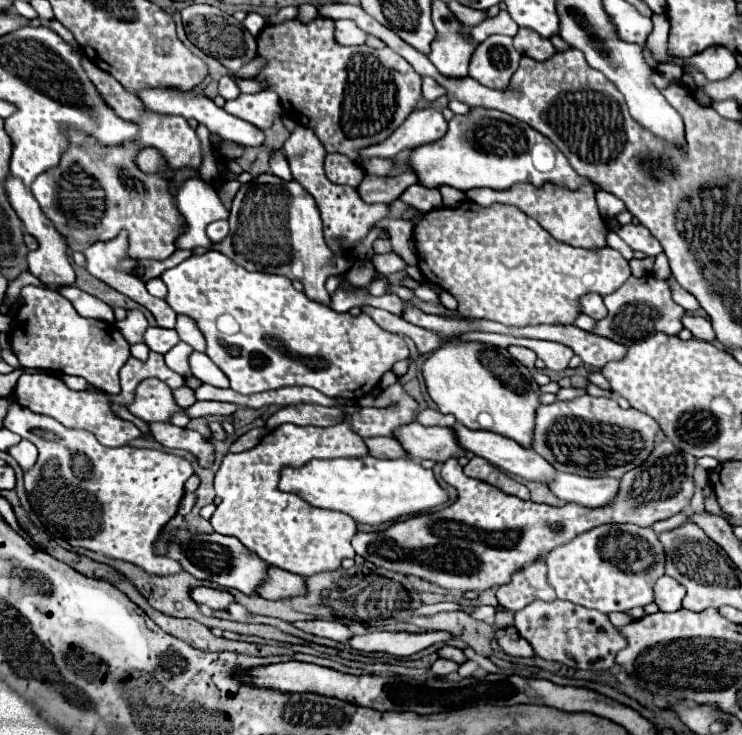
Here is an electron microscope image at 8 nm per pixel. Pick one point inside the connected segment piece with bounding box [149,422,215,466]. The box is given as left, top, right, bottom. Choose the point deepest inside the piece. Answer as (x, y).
(167, 435)

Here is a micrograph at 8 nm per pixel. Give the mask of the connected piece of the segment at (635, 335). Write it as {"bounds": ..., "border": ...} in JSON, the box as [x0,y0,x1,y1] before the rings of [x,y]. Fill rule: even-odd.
{"bounds":[591,274,685,346],"border":[[[647,274],[643,278],[631,276],[621,288],[617,288],[609,296],[611,296],[611,312],[593,326],[591,334],[605,336],[619,344],[631,346],[631,344],[635,344],[651,334],[657,334],[657,332],[677,336],[683,328],[681,316],[685,314],[685,310],[673,302],[671,288],[669,288],[667,280],[657,280],[651,274]]]}

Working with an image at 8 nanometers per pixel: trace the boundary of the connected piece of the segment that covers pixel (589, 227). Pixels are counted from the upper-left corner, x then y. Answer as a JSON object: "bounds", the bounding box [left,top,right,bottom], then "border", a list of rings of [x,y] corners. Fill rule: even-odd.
{"bounds":[467,182,607,250],"border":[[[549,182],[539,188],[533,184],[513,184],[507,190],[477,188],[473,192],[467,192],[467,198],[479,206],[491,206],[493,202],[517,206],[527,216],[535,218],[555,240],[577,246],[577,248],[585,248],[585,250],[601,250],[607,246],[607,222],[603,220],[597,208],[595,192],[597,188],[593,188],[591,184],[571,190],[567,186],[557,186]]]}

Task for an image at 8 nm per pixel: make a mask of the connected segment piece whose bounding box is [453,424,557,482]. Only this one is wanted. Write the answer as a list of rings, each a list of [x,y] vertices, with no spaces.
[[[453,424],[453,432],[455,432],[457,444],[463,450],[473,452],[479,458],[485,458],[489,464],[501,468],[503,472],[521,476],[525,480],[537,480],[537,482],[545,482],[545,480],[549,480],[549,476],[555,476],[557,474],[557,470],[553,470],[553,466],[547,460],[541,460],[541,456],[537,456],[537,452],[533,452],[531,448],[523,448],[521,444],[517,444],[511,438],[505,438],[501,434],[487,432],[487,430],[477,430],[475,432],[475,430],[469,430],[469,428],[461,426],[461,424]]]

